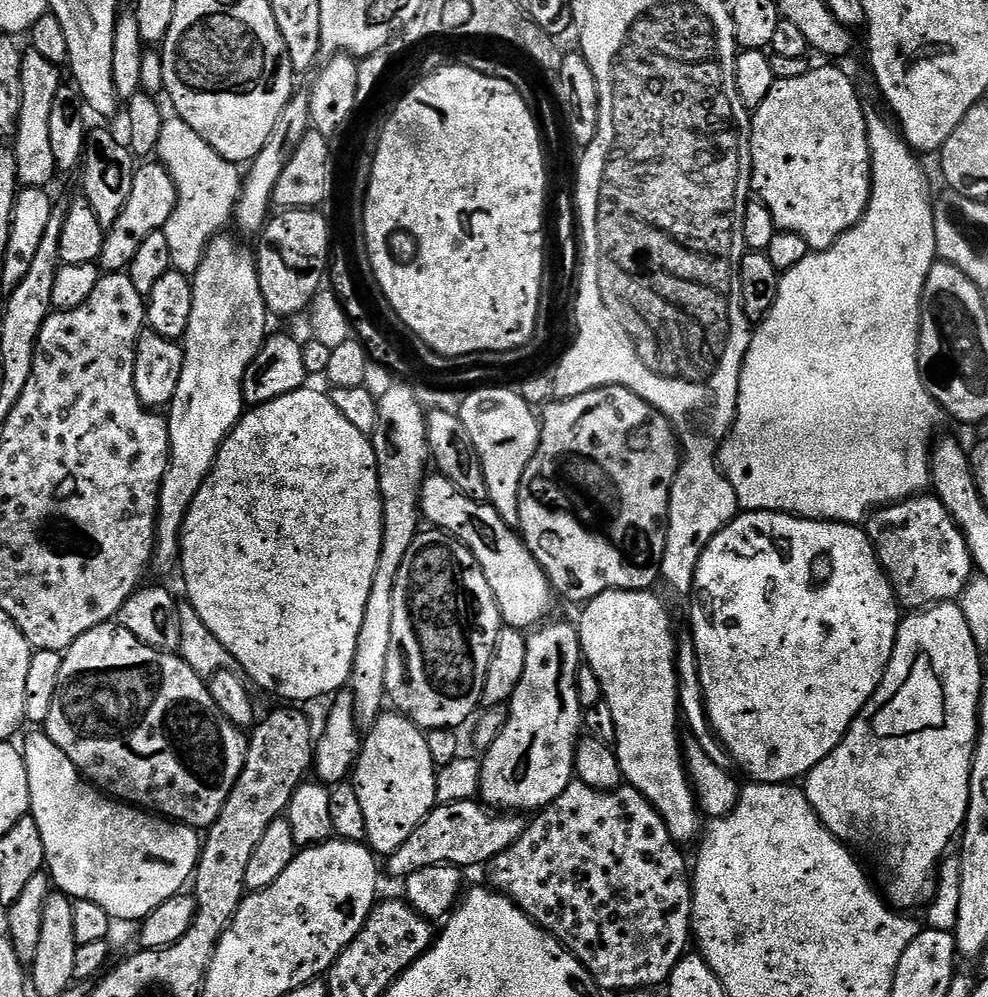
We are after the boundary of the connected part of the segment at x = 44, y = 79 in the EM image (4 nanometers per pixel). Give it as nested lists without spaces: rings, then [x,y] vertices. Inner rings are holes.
[[[36,51],[24,52],[22,58],[22,114],[18,120],[18,130],[14,141],[14,151],[18,162],[18,178],[25,188],[47,189],[48,183],[58,176],[54,153],[50,146],[50,110],[54,94],[58,94],[62,83],[61,69],[51,64]]]

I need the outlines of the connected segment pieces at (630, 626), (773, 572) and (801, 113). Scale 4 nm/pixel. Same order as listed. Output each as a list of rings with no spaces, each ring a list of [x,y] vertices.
[[[652,590],[607,592],[588,601],[583,605],[581,612],[584,613],[578,619],[580,650],[583,663],[588,664],[594,674],[598,674],[598,682],[604,691],[602,699],[610,706],[610,714],[614,714],[614,747],[625,781],[655,806],[677,844],[687,846],[692,839],[693,843],[701,835],[702,813],[697,807],[696,794],[685,768],[682,751],[682,717],[676,677],[678,632],[672,629],[672,616],[667,606],[654,593]]]
[[[741,511],[725,528],[718,530],[714,534],[712,541],[702,550],[702,558],[698,558],[698,566],[694,574],[692,592],[694,595],[691,597],[693,600],[692,628],[690,628],[690,634],[694,638],[694,646],[698,650],[698,666],[702,674],[702,694],[706,698],[706,710],[708,711],[708,720],[712,724],[712,731],[718,734],[718,738],[726,746],[726,750],[733,758],[735,767],[737,769],[740,767],[741,770],[748,775],[748,778],[751,778],[753,781],[762,784],[786,784],[807,777],[808,773],[812,771],[812,768],[818,766],[818,762],[822,762],[822,758],[826,758],[830,755],[842,742],[842,738],[850,730],[850,726],[854,722],[856,715],[864,709],[866,702],[870,702],[874,690],[878,690],[878,686],[886,674],[886,666],[894,654],[894,642],[896,641],[896,635],[900,629],[902,609],[892,589],[892,583],[888,581],[888,575],[884,572],[884,567],[880,565],[879,558],[876,557],[876,547],[870,542],[867,531],[865,531],[863,527],[855,524],[839,524],[836,520],[807,520],[801,516],[791,516],[788,512]]]
[[[813,67],[806,74],[798,78],[786,78],[777,80],[776,84],[766,94],[766,102],[758,106],[751,113],[752,122],[752,190],[753,193],[766,205],[774,218],[777,229],[782,232],[798,234],[807,242],[809,249],[817,252],[825,252],[842,234],[846,234],[864,216],[868,208],[868,199],[872,196],[872,155],[868,149],[868,121],[866,108],[860,105],[860,96],[852,85],[853,77],[845,72],[843,67],[816,68]]]

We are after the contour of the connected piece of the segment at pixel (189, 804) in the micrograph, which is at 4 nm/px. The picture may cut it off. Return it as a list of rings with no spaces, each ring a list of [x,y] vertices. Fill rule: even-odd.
[[[109,622],[94,626],[94,630],[86,630],[82,638],[78,638],[63,653],[60,669],[56,672],[56,689],[52,692],[52,701],[48,704],[48,737],[74,762],[80,775],[91,782],[101,792],[109,795],[114,800],[143,808],[153,814],[159,814],[177,824],[187,824],[190,828],[207,830],[215,822],[222,806],[226,806],[226,798],[230,798],[230,790],[234,790],[234,782],[242,774],[244,759],[248,753],[248,742],[245,733],[235,728],[228,719],[214,706],[214,698],[210,698],[210,690],[205,677],[194,674],[190,666],[178,654],[159,652],[156,648],[146,646],[130,630],[123,628],[119,622]]]

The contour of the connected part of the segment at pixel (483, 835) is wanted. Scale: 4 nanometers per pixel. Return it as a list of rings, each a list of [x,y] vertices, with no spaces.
[[[476,800],[437,804],[431,814],[420,823],[418,830],[414,830],[414,834],[410,834],[410,838],[406,838],[406,842],[402,842],[402,846],[397,852],[387,857],[388,872],[392,876],[406,878],[410,874],[414,874],[414,870],[426,870],[426,866],[438,866],[439,864],[455,864],[461,870],[469,870],[468,868],[474,867],[475,864],[484,866],[498,854],[502,854],[502,850],[506,850],[514,842],[518,842],[525,827],[526,820],[523,815],[497,814]]]

